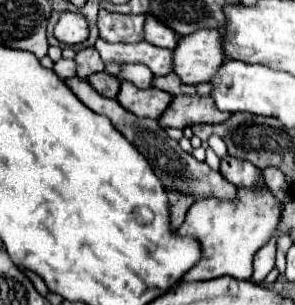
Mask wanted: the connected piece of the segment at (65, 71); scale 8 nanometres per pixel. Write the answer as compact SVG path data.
M61 58L61 60L57 60L55 64L53 64L53 72L59 76L59 78L71 78L71 76L75 76L75 62L73 60L65 60L65 58Z

